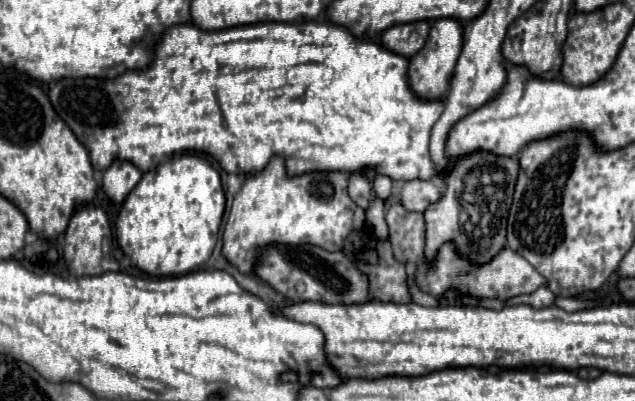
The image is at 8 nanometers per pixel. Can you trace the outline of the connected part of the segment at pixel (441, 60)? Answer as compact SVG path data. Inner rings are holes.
M452 18L436 20L424 48L416 56L410 58L408 84L412 92L422 100L442 100L448 90L448 80L454 72L460 50L462 50L462 24Z

